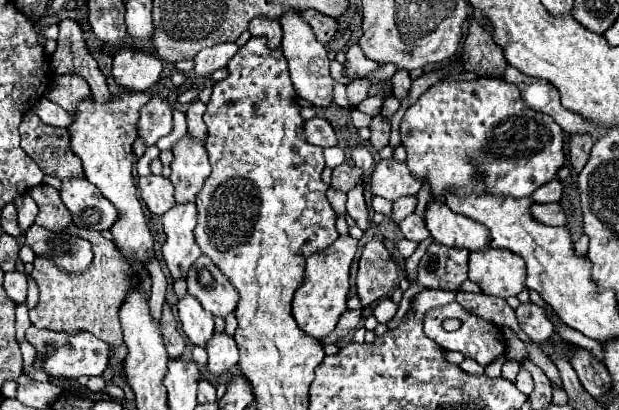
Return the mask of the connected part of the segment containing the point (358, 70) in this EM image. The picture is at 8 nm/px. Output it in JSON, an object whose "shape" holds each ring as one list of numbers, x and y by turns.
{"shape":[[349,43,349,45,347,45,347,51,345,51,345,63,343,63,345,79,347,79,347,81,367,79,369,73,377,71,379,67,383,67,383,63,365,57,363,49,359,47,359,43]]}

